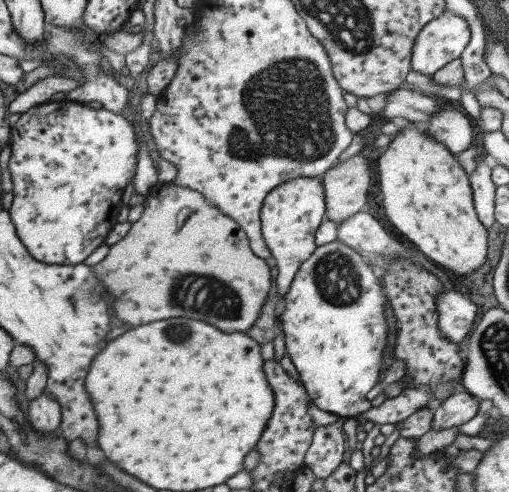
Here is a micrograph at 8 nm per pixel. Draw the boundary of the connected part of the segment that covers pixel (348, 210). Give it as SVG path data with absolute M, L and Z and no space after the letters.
M360 152L333 164L320 177L324 215L336 225L365 208L369 185L367 159Z

